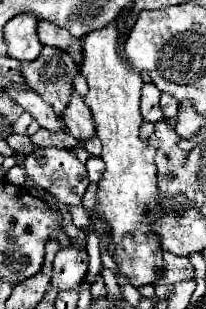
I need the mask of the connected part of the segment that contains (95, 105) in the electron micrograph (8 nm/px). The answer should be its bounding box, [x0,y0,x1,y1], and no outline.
[81,19,165,287]

